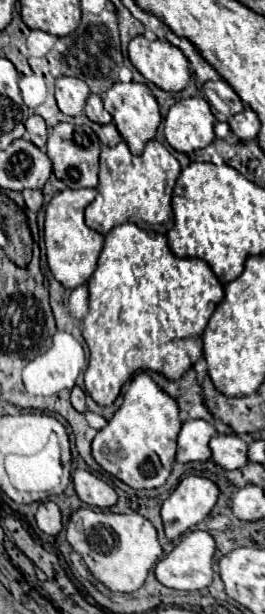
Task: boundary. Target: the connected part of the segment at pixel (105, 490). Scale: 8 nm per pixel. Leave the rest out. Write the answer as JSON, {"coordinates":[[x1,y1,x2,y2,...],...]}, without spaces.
{"coordinates":[[74,470,72,482,74,482,74,490,76,490,78,498,82,502,86,502,88,506,110,508,118,502,116,492,106,482,102,482,100,478,96,478,94,474,90,474,86,470]]}

